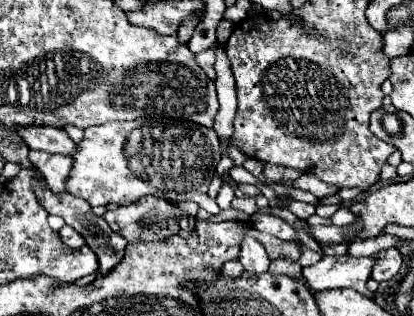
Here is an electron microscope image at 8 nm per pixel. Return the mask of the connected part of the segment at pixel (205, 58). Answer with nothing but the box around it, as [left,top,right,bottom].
[196,41,219,82]

